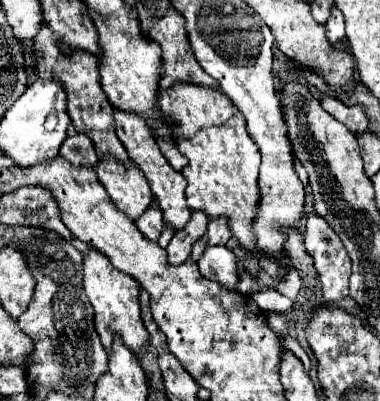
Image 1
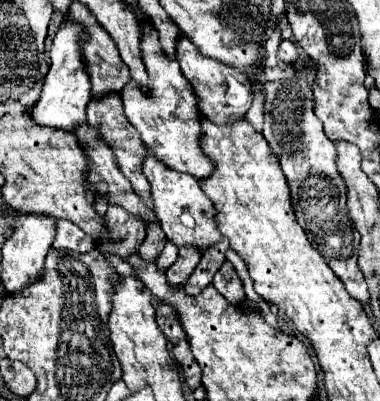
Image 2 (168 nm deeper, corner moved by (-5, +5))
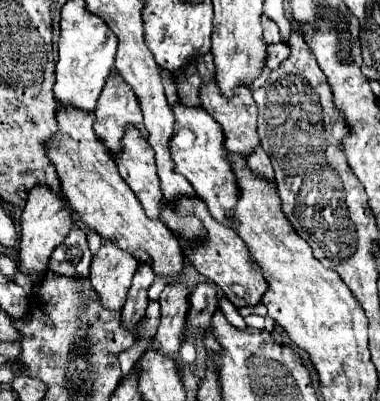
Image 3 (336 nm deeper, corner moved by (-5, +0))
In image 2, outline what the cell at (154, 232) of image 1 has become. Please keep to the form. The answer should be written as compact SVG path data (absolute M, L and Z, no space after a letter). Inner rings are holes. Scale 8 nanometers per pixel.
M156 220L156 224L148 224L146 228L146 238L140 244L140 254L144 254L146 260L154 260L162 252L164 244L166 244L166 236L164 230L160 228L160 222Z

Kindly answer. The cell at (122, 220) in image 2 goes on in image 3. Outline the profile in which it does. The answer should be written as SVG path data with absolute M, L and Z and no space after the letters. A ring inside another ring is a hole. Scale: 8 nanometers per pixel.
M104 241L102 249L92 259L90 283L108 311L120 311L130 289L130 281L138 269L138 261L120 251L112 241Z

